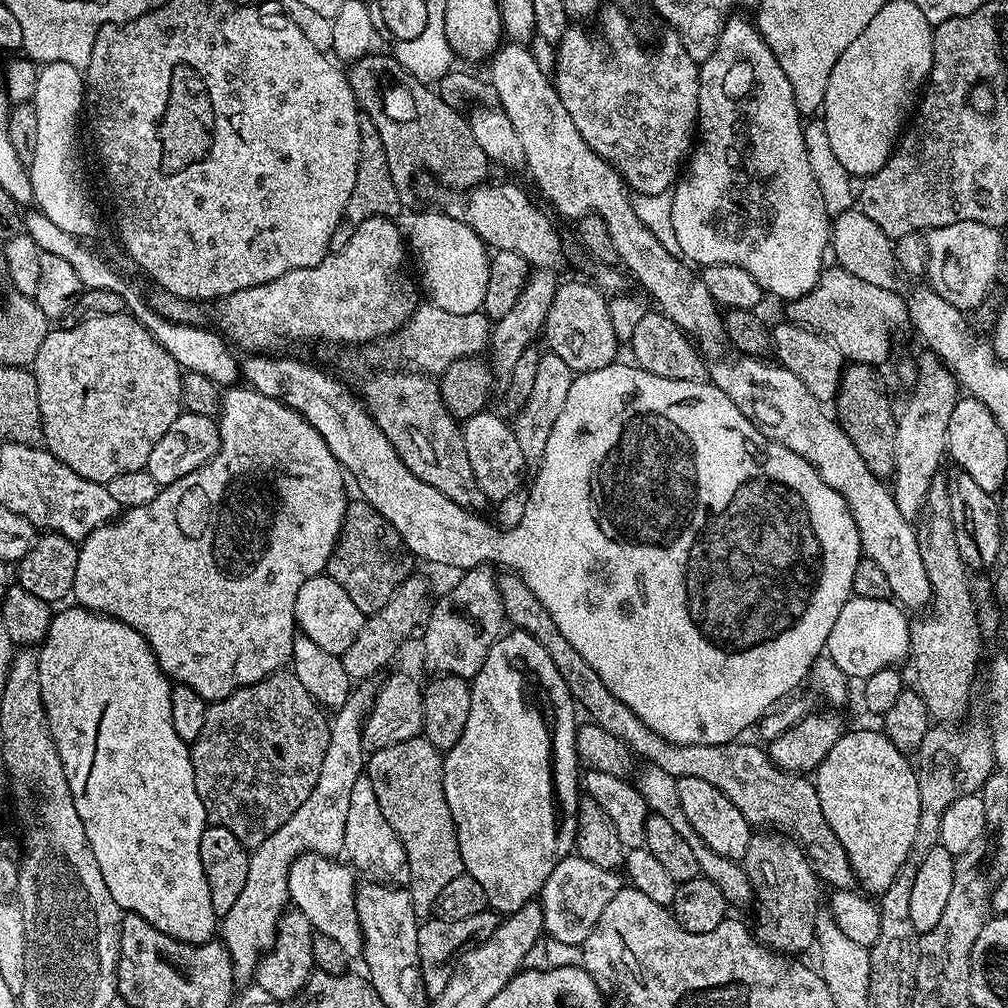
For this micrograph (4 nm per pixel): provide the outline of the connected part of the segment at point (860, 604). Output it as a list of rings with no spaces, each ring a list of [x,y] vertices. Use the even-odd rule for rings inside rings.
[[[852,596],[846,606],[842,606],[830,630],[826,656],[856,682],[863,682],[870,674],[878,674],[878,670],[883,668],[899,665],[899,660],[907,661],[910,656],[910,620],[904,615],[905,609],[891,599]]]

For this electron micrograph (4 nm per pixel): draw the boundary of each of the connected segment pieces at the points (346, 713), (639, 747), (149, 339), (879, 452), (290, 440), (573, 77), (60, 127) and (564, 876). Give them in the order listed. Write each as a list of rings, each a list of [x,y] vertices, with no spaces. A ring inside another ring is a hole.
[[[364,682],[353,687],[344,705],[335,709],[328,725],[330,742],[326,746],[326,758],[322,758],[322,774],[318,774],[318,782],[314,786],[314,790],[310,790],[310,798],[306,798],[306,802],[302,802],[302,806],[298,806],[298,810],[294,810],[294,814],[290,814],[290,819],[282,826],[278,826],[278,830],[274,830],[274,834],[270,834],[270,838],[266,838],[266,842],[262,842],[262,846],[251,849],[246,870],[246,886],[243,888],[242,894],[234,901],[234,907],[230,909],[230,914],[223,916],[218,924],[218,936],[230,954],[230,962],[234,966],[234,978],[237,985],[247,985],[255,977],[256,963],[276,941],[276,928],[280,925],[280,918],[290,904],[288,871],[292,863],[306,852],[333,858],[339,857],[343,853],[344,839],[346,838],[346,813],[350,807],[350,789],[354,787],[354,782],[358,782],[358,778],[366,768],[364,717],[371,710],[373,699],[373,685]]]
[[[515,574],[497,575],[496,585],[502,598],[504,619],[513,629],[530,634],[546,654],[550,654],[558,674],[562,674],[562,682],[566,682],[566,690],[570,690],[573,700],[581,709],[588,712],[587,716],[604,730],[614,734],[624,742],[637,756],[644,757],[647,763],[660,768],[676,779],[692,777],[705,779],[712,786],[730,798],[730,802],[747,818],[753,826],[765,826],[787,832],[802,845],[809,856],[816,875],[821,881],[828,882],[836,890],[848,890],[855,885],[853,868],[845,848],[838,842],[837,835],[830,830],[829,823],[822,814],[822,806],[818,799],[815,783],[805,775],[781,770],[761,745],[746,744],[744,740],[730,743],[712,744],[674,744],[650,730],[648,726],[628,706],[622,703],[610,690],[606,690],[606,682],[598,678],[598,674],[586,663],[586,658],[570,646],[562,630],[550,618],[550,613],[538,598],[534,598],[534,590],[522,582]]]
[[[127,311],[85,316],[73,328],[53,327],[38,349],[30,371],[38,382],[38,402],[44,431],[43,447],[83,480],[107,484],[118,474],[145,470],[154,442],[170,430],[182,411],[180,364]]]
[[[849,363],[843,369],[840,388],[834,401],[835,419],[840,428],[854,442],[854,450],[862,454],[862,462],[881,478],[891,478],[896,467],[894,453],[898,447],[897,413],[892,413],[892,400],[888,397],[888,388],[879,376],[877,369],[870,364]]]
[[[232,386],[223,393],[218,413],[220,448],[212,460],[207,460],[198,470],[178,478],[178,482],[161,487],[159,494],[146,506],[129,508],[111,524],[103,524],[79,545],[78,570],[74,570],[72,596],[75,603],[101,616],[113,616],[126,626],[138,630],[146,638],[156,655],[156,661],[169,681],[190,686],[198,690],[206,701],[221,700],[247,684],[266,678],[271,672],[281,671],[291,661],[294,638],[298,634],[294,618],[294,598],[302,590],[302,582],[321,575],[328,567],[328,559],[340,537],[340,527],[344,521],[344,480],[345,473],[334,458],[330,446],[310,426],[302,414],[298,414],[281,400],[266,398],[266,394],[255,392],[250,386]]]
[[[615,6],[606,8],[598,16],[600,28],[604,31],[605,40],[595,40],[594,37],[588,36],[586,29],[576,28],[576,26],[569,26],[564,31],[564,37],[560,39],[559,45],[555,49],[555,52],[557,51],[556,76],[554,72],[556,93],[562,102],[562,106],[566,106],[566,114],[570,114],[570,122],[574,122],[574,126],[578,126],[578,134],[582,134],[582,138],[590,146],[590,150],[597,152],[602,159],[607,160],[620,173],[625,185],[628,185],[635,193],[642,196],[661,196],[675,185],[678,177],[681,175],[682,165],[685,163],[686,157],[689,155],[690,149],[694,144],[694,133],[698,128],[696,115],[698,114],[700,64],[694,58],[690,58],[690,54],[686,54],[686,46],[682,46],[680,35],[671,30],[665,31],[666,34],[661,38],[660,45],[657,48],[643,48],[640,45],[639,38],[636,37],[635,30],[632,29],[631,22],[624,17],[627,15]]]
[[[50,62],[43,65],[37,74],[37,88],[31,98],[32,105],[38,110],[38,146],[34,150],[34,158],[31,164],[28,165],[28,173],[30,174],[30,186],[32,187],[32,199],[35,207],[40,207],[40,212],[46,219],[52,223],[51,227],[55,230],[66,230],[66,234],[74,234],[81,238],[89,238],[96,232],[96,208],[92,205],[92,200],[88,197],[88,192],[84,189],[84,184],[80,181],[80,168],[76,165],[76,123],[81,123],[82,113],[86,108],[86,76],[83,71],[74,66],[70,66],[70,62]]]
[[[570,854],[546,878],[544,889],[538,897],[540,909],[544,912],[544,931],[553,936],[560,944],[583,945],[584,939],[592,933],[598,918],[602,918],[602,910],[606,910],[610,898],[618,894],[622,880],[616,877],[615,871],[596,866],[594,862],[586,862],[578,854]]]

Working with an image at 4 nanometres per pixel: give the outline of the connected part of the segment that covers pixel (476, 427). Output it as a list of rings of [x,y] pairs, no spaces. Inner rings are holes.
[[[485,410],[463,421],[462,431],[470,467],[474,469],[474,478],[485,501],[499,502],[502,498],[521,491],[520,479],[524,476],[526,461],[518,446],[513,425],[503,415],[495,416],[492,410]]]

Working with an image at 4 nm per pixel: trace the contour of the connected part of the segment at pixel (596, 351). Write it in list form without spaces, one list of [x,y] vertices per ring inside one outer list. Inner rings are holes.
[[[568,280],[565,284],[563,281],[557,287],[554,302],[550,302],[550,310],[546,314],[543,335],[552,340],[559,336],[568,336],[568,344],[552,344],[550,351],[558,354],[558,358],[562,358],[566,366],[570,366],[573,374],[602,370],[617,359],[616,351],[622,348],[610,322],[605,293],[595,283],[583,284],[580,280]]]

